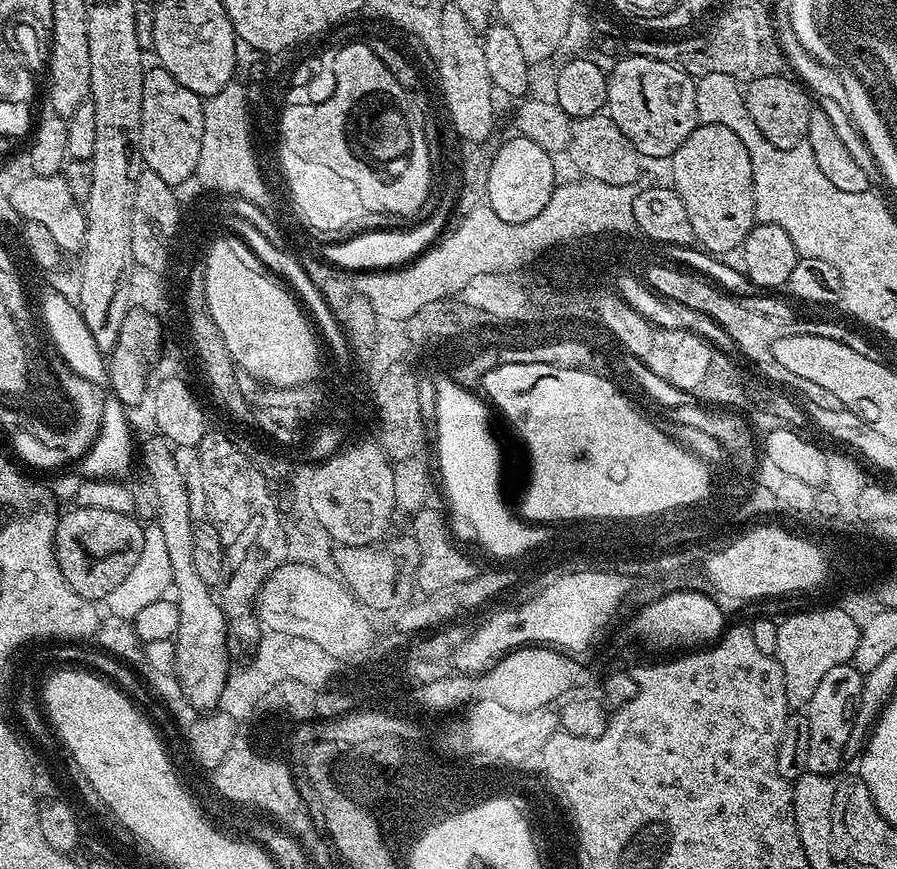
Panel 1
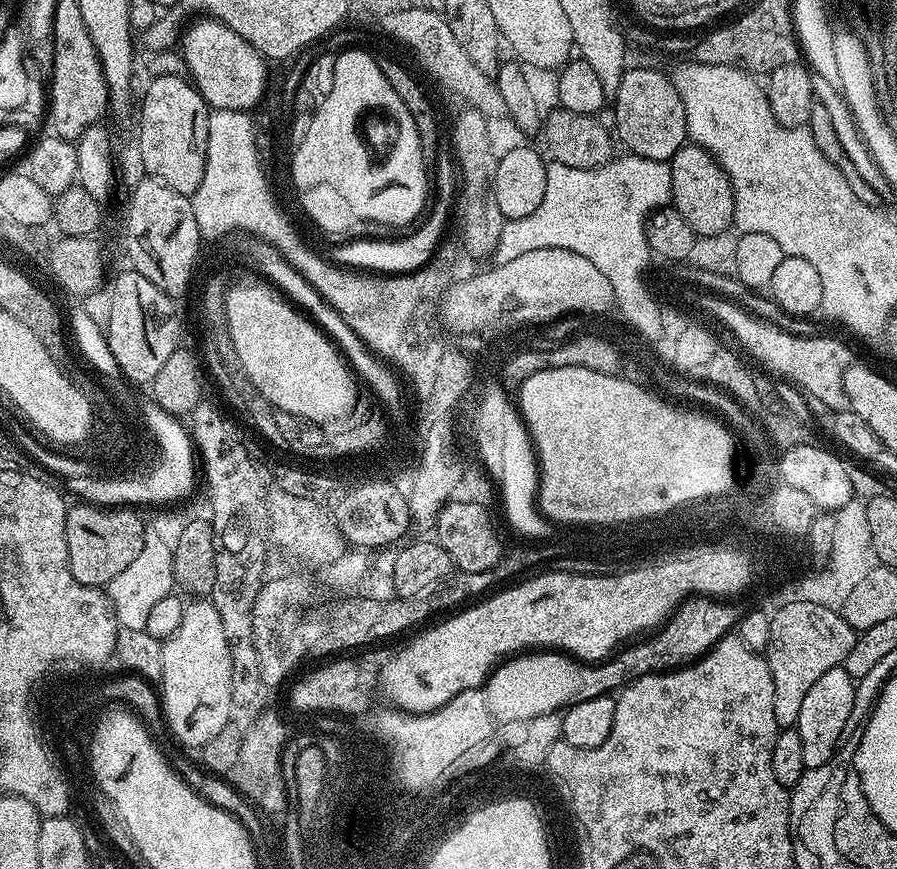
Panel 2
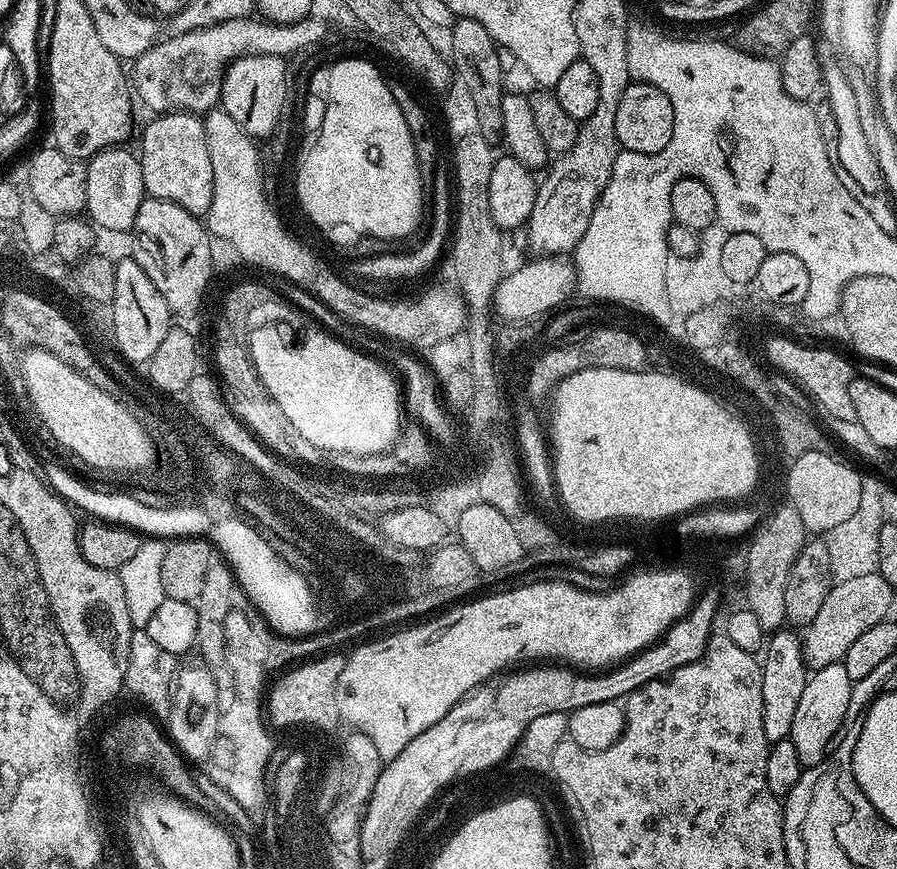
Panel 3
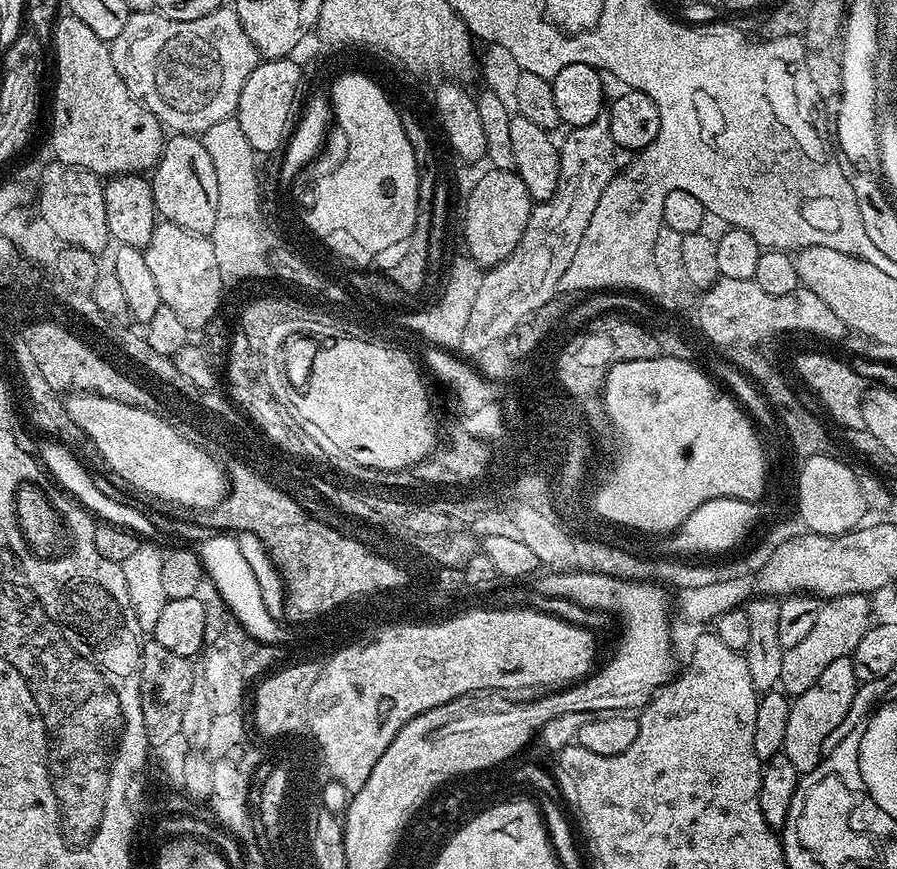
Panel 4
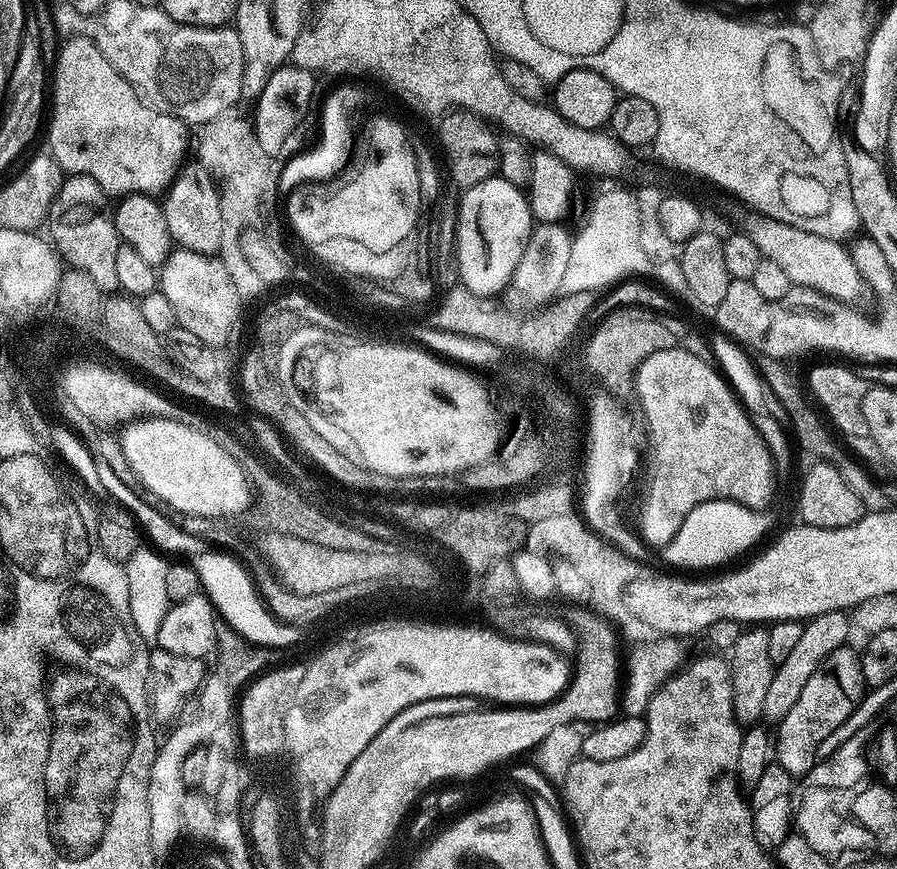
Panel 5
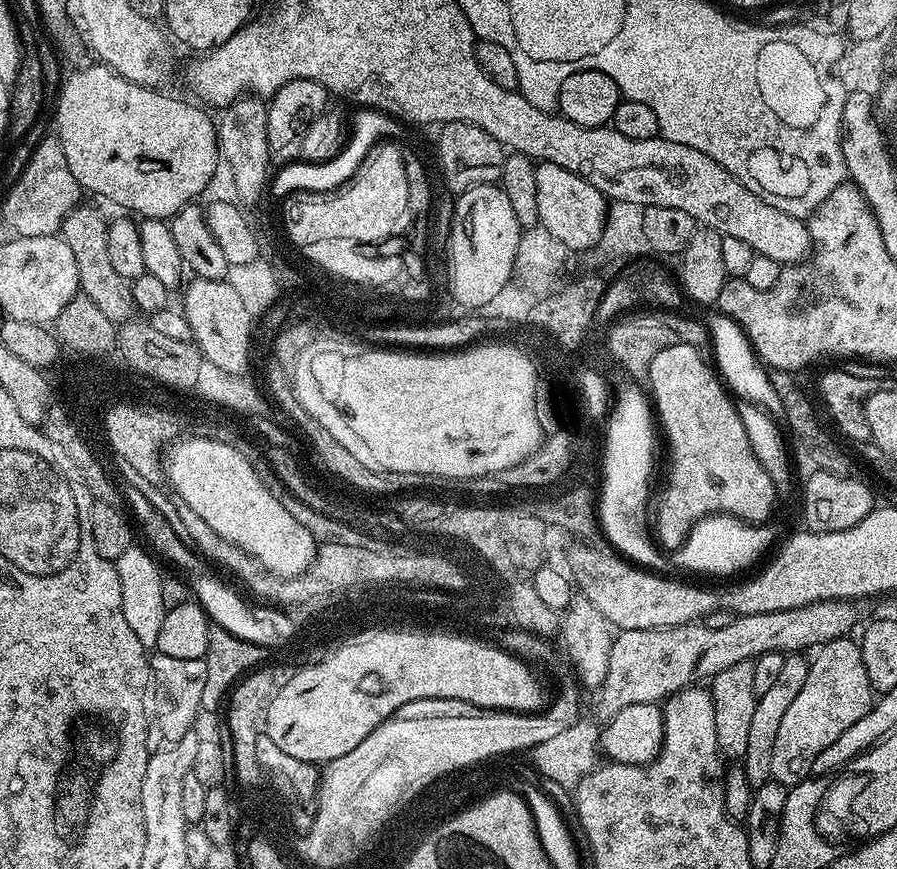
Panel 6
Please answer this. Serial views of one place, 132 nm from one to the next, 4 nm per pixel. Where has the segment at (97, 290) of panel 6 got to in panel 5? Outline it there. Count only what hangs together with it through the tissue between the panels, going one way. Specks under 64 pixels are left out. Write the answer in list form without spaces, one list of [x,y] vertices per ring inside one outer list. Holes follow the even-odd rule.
[[[69,175],[49,208],[46,229],[52,247],[68,268],[90,274],[90,279],[100,287],[101,293],[116,294],[121,287],[115,261],[122,241],[116,229],[113,205],[108,203],[108,193],[94,182],[94,178]]]

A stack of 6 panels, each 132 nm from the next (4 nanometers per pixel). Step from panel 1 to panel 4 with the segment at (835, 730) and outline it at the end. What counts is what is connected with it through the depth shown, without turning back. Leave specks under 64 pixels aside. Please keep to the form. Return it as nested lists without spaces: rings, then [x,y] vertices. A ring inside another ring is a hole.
[[[838,658],[838,662],[830,662],[826,670],[806,690],[806,694],[795,697],[791,701],[790,722],[786,722],[786,742],[784,743],[784,753],[786,758],[790,758],[794,770],[801,774],[814,770],[820,765],[822,757],[825,755],[824,743],[826,738],[830,738],[833,730],[838,730],[850,714],[850,702],[854,702],[854,694],[858,687],[858,681],[854,674],[854,666],[849,658]]]

